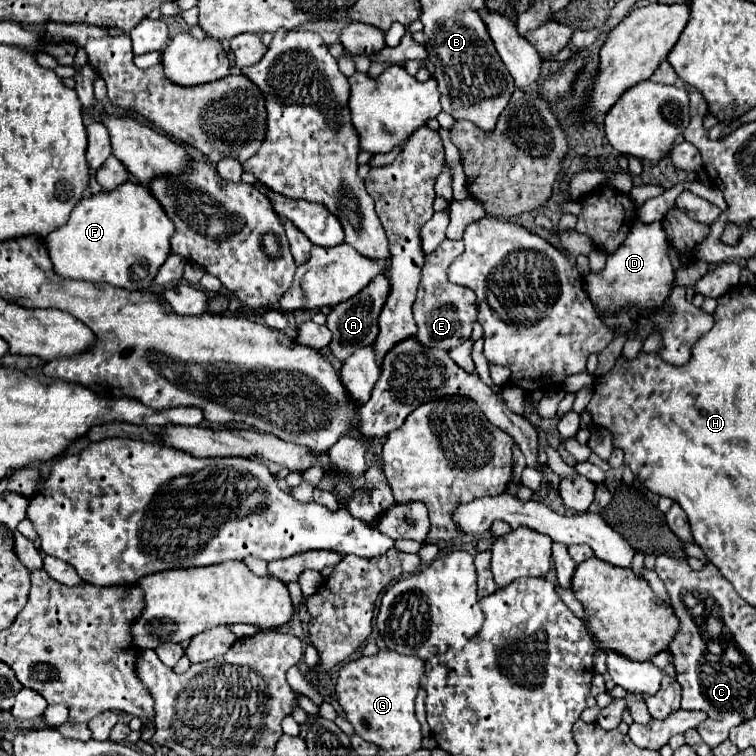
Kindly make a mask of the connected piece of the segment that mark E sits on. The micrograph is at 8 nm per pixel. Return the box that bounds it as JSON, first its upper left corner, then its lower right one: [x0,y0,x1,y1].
[413,240,477,350]

